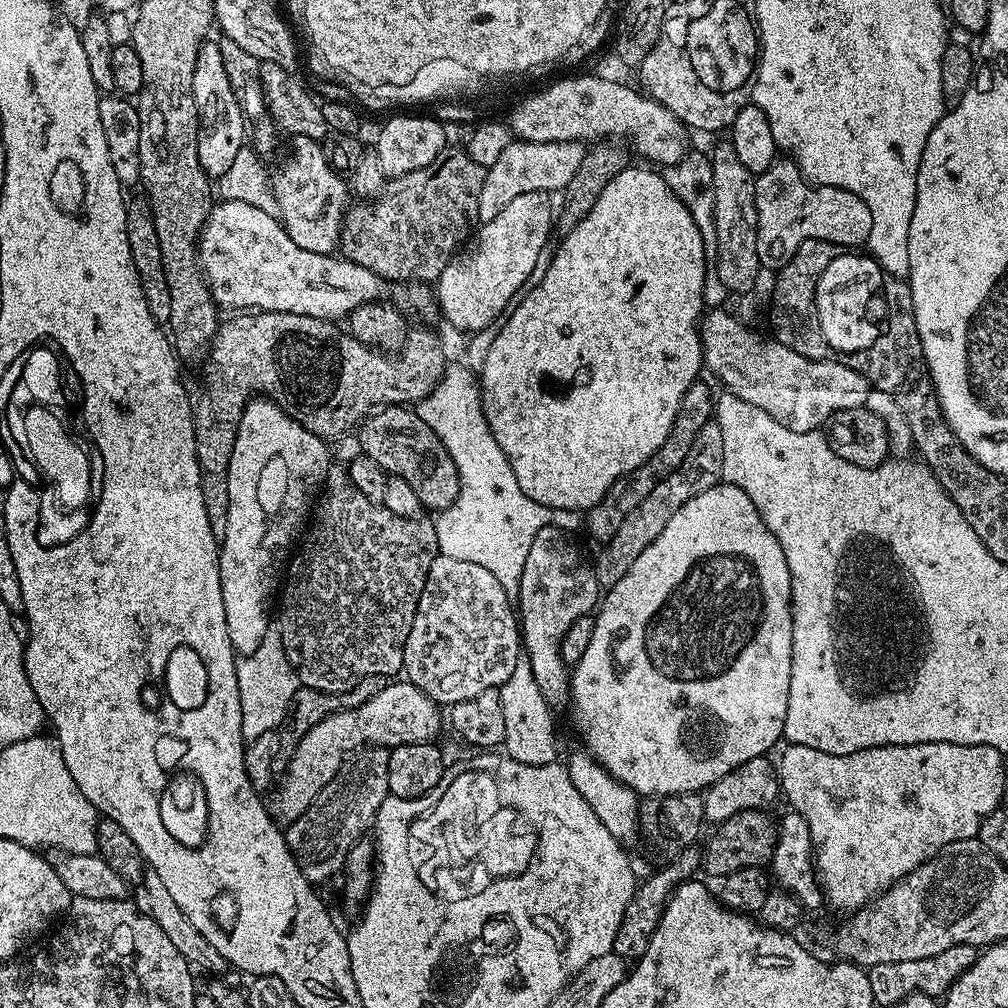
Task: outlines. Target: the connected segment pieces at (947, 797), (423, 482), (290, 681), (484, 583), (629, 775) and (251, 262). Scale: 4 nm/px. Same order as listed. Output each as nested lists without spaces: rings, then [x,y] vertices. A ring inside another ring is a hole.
[[[926,742],[925,744],[887,744],[881,748],[858,750],[852,756],[835,756],[822,750],[814,750],[810,746],[788,744],[778,762],[779,791],[788,795],[791,811],[804,816],[809,826],[809,837],[812,840],[815,873],[818,885],[823,892],[827,907],[837,908],[843,914],[851,914],[858,908],[864,907],[869,900],[876,899],[885,888],[901,880],[903,876],[923,864],[929,856],[936,855],[940,849],[955,840],[970,840],[979,837],[980,823],[1001,807],[1003,798],[1003,780],[1006,777],[1002,753],[996,748],[985,744],[947,744],[946,742]]]
[[[385,405],[364,418],[357,434],[359,451],[373,458],[387,475],[406,480],[425,509],[439,512],[456,500],[460,480],[454,462],[417,411],[403,405]]]
[[[279,635],[264,636],[256,649],[241,655],[236,662],[236,673],[242,710],[242,734],[245,741],[258,738],[258,734],[279,729],[279,724],[283,720],[285,723],[289,715],[298,689],[296,675],[284,657]]]
[[[437,555],[430,567],[428,567],[428,577],[424,579],[424,589],[420,591],[420,601],[416,603],[416,613],[412,619],[412,624],[408,628],[408,635],[404,638],[404,666],[402,669],[406,680],[417,687],[429,698],[440,706],[451,706],[461,704],[478,694],[482,694],[491,688],[499,689],[508,679],[515,662],[518,659],[518,624],[514,617],[514,610],[508,606],[509,595],[504,591],[504,587],[486,570],[486,566],[478,566],[478,562],[462,562],[462,558],[450,558],[449,556]]]
[[[723,482],[715,484],[710,490],[702,490],[702,494],[698,494],[698,498],[690,498],[690,502],[686,502],[686,506],[682,506],[678,510],[678,514],[674,514],[674,518],[670,518],[670,522],[666,522],[666,528],[658,534],[658,538],[654,538],[652,542],[636,558],[626,571],[622,574],[622,578],[618,578],[618,582],[614,582],[603,593],[602,599],[599,601],[598,607],[594,612],[592,621],[592,633],[590,638],[583,645],[584,653],[580,656],[580,665],[573,667],[570,672],[570,705],[572,704],[572,720],[576,723],[576,728],[580,731],[580,736],[584,739],[583,747],[588,751],[597,762],[605,768],[608,773],[616,780],[621,780],[627,788],[639,794],[641,797],[646,796],[669,796],[670,794],[678,794],[679,792],[699,793],[701,790],[707,790],[717,780],[724,775],[728,775],[742,764],[763,757],[768,754],[772,747],[784,735],[784,718],[788,709],[788,691],[790,690],[790,666],[792,665],[792,579],[790,578],[790,570],[786,566],[786,554],[782,554],[782,546],[776,543],[774,534],[766,526],[766,522],[762,522],[762,518],[758,514],[758,510],[754,506],[754,502],[750,502],[750,494],[746,494],[746,490],[742,490],[733,484],[725,484]]]
[[[221,199],[213,207],[208,221],[200,230],[198,255],[204,281],[208,283],[208,289],[221,309],[282,311],[334,322],[351,315],[353,310],[362,308],[366,303],[377,301],[384,287],[382,279],[365,267],[332,254],[315,254],[314,251],[294,246],[294,238],[286,234],[283,224],[275,215],[246,202]]]

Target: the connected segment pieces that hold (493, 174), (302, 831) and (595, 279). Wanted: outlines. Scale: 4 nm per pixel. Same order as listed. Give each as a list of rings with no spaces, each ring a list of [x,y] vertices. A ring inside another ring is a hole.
[[[517,139],[510,143],[497,154],[497,161],[487,169],[480,195],[479,219],[486,221],[494,218],[500,208],[518,194],[530,191],[559,193],[574,177],[585,151],[585,145],[579,140],[532,142]]]
[[[365,746],[357,748],[351,757],[352,764],[341,763],[336,775],[325,783],[319,796],[312,799],[312,805],[298,819],[291,821],[296,828],[296,848],[292,851],[292,856],[309,882],[324,880],[335,868],[337,871],[353,844],[357,843],[359,836],[356,835],[359,834],[360,828],[366,827],[367,829],[373,823],[379,806],[390,794],[388,791],[388,753],[387,747]]]
[[[629,166],[621,170],[624,180],[619,180],[616,176],[602,190],[589,216],[571,233],[563,237],[564,248],[558,249],[556,259],[549,262],[548,269],[540,280],[541,288],[531,289],[527,293],[527,296],[532,299],[532,308],[536,308],[537,298],[543,296],[568,304],[564,306],[572,315],[572,376],[580,376],[580,392],[572,392],[572,396],[568,396],[564,404],[548,404],[548,408],[560,408],[560,420],[552,420],[552,424],[532,424],[532,432],[528,432],[528,420],[524,420],[524,432],[520,432],[520,420],[516,420],[516,432],[500,432],[500,437],[497,438],[498,446],[508,455],[512,476],[518,482],[522,494],[532,496],[534,503],[543,506],[564,504],[568,512],[578,511],[580,504],[581,509],[584,510],[600,504],[606,490],[610,490],[610,486],[614,486],[616,480],[621,480],[629,472],[642,466],[647,457],[654,455],[660,449],[662,442],[666,440],[666,434],[670,434],[674,414],[678,414],[682,394],[686,394],[689,386],[699,377],[696,375],[702,372],[704,356],[698,325],[702,319],[700,307],[704,304],[703,235],[705,233],[695,225],[690,210],[677,198],[670,186],[656,188],[656,180],[648,180],[648,175],[652,171],[653,169],[648,166],[641,168]],[[576,348],[580,348],[580,364],[576,364]]]

